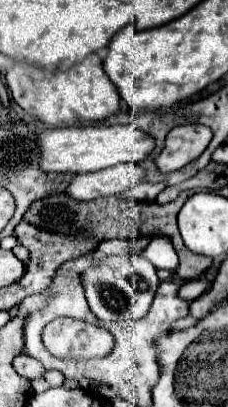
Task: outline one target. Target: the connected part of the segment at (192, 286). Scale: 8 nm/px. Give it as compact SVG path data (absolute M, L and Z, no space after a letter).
M201 277L201 279L195 279L195 281L187 281L181 287L181 297L193 301L195 297L203 295L207 291L207 287L209 287L209 279L207 277Z

